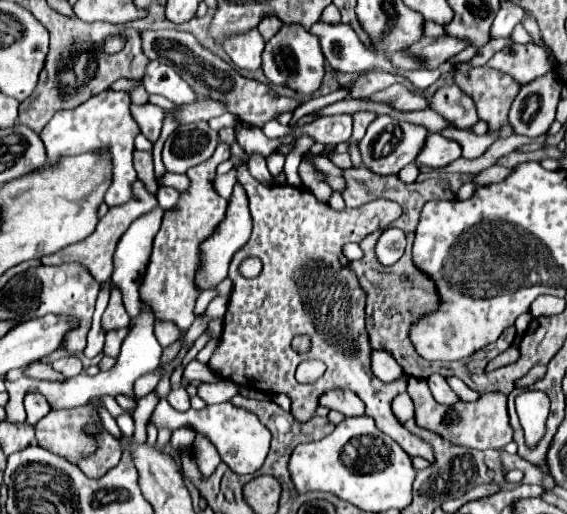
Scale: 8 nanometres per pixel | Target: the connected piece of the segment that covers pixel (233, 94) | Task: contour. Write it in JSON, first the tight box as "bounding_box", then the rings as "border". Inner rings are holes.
{"bounding_box":[141,30,301,128],"border":[[[147,30],[141,32],[141,42],[143,42],[143,52],[151,60],[159,60],[165,64],[171,64],[179,72],[179,76],[185,78],[185,82],[193,88],[193,92],[199,98],[211,98],[227,104],[227,112],[237,116],[239,122],[245,122],[255,128],[263,128],[263,124],[277,120],[279,114],[291,112],[297,106],[301,106],[301,100],[289,98],[289,96],[279,96],[275,94],[267,84],[249,80],[235,72],[231,64],[221,60],[217,54],[207,50],[197,42],[197,38],[189,32],[181,30]]]}

